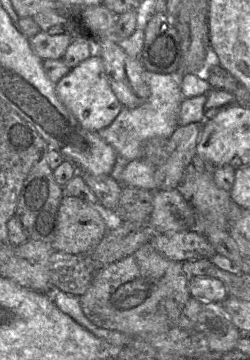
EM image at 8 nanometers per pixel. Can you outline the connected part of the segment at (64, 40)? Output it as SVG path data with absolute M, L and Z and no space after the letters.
M52 28L48 31L39 30L29 40L32 51L42 60L46 60L61 59L74 38L69 32Z

